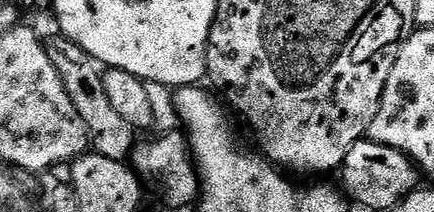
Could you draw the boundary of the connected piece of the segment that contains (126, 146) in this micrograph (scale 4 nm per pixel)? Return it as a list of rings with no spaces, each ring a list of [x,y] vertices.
[[[55,34],[52,40],[46,41],[46,45],[49,62],[57,66],[57,74],[61,74],[61,82],[65,82],[65,94],[69,94],[69,98],[73,101],[73,110],[77,110],[81,122],[85,122],[90,147],[105,158],[126,161],[132,155],[137,143],[135,137],[137,129],[129,126],[129,122],[119,117],[114,107],[110,105],[100,65],[68,36]]]

